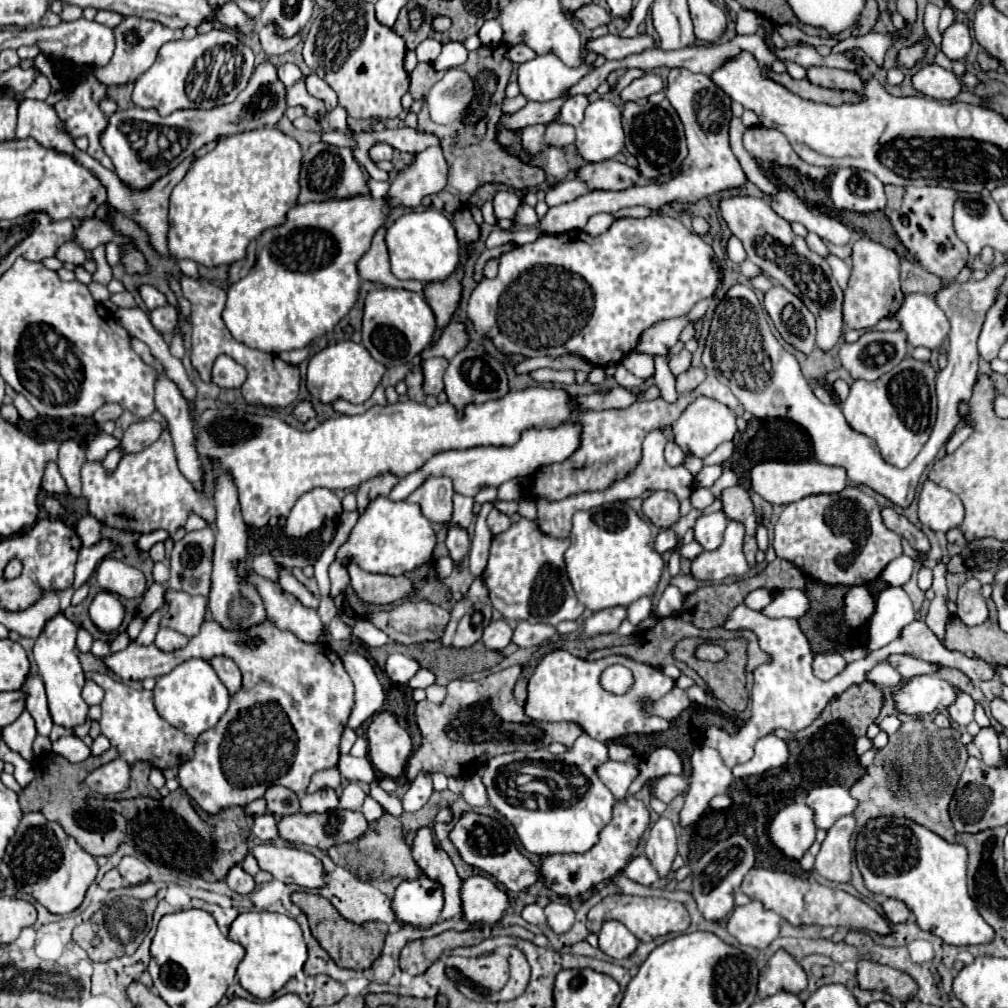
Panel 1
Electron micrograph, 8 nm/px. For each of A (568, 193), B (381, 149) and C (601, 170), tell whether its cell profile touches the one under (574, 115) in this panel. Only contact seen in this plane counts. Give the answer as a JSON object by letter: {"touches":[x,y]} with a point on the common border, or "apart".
{"A":"apart","B":"apart","C":"apart"}

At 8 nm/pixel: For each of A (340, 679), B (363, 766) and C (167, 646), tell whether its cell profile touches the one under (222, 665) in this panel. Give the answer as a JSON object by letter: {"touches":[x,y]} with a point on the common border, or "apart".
{"A":{"touches":[235,664]},"B":"apart","C":"apart"}

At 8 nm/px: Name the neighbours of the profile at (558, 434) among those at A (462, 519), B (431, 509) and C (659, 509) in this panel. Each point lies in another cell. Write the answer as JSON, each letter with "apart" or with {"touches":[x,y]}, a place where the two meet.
{"A":{"touches":[464,494]},"B":{"touches":[433,476]},"C":"apart"}

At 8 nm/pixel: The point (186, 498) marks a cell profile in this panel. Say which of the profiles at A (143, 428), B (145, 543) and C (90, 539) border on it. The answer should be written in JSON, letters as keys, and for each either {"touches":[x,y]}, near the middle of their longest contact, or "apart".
{"A":{"touches":[146,446]},"B":{"touches":[156,530]},"C":{"touches":[95,518]}}

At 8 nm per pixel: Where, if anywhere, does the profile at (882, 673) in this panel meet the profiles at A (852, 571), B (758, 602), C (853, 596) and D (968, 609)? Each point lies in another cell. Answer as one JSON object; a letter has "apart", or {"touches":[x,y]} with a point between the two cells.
{"A":"apart","B":"apart","C":"apart","D":"apart"}

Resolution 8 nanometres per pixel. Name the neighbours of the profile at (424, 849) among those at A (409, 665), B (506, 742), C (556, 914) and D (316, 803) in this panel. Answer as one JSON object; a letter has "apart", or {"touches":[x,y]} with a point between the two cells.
{"A":"apart","B":"apart","C":"apart","D":"apart"}

